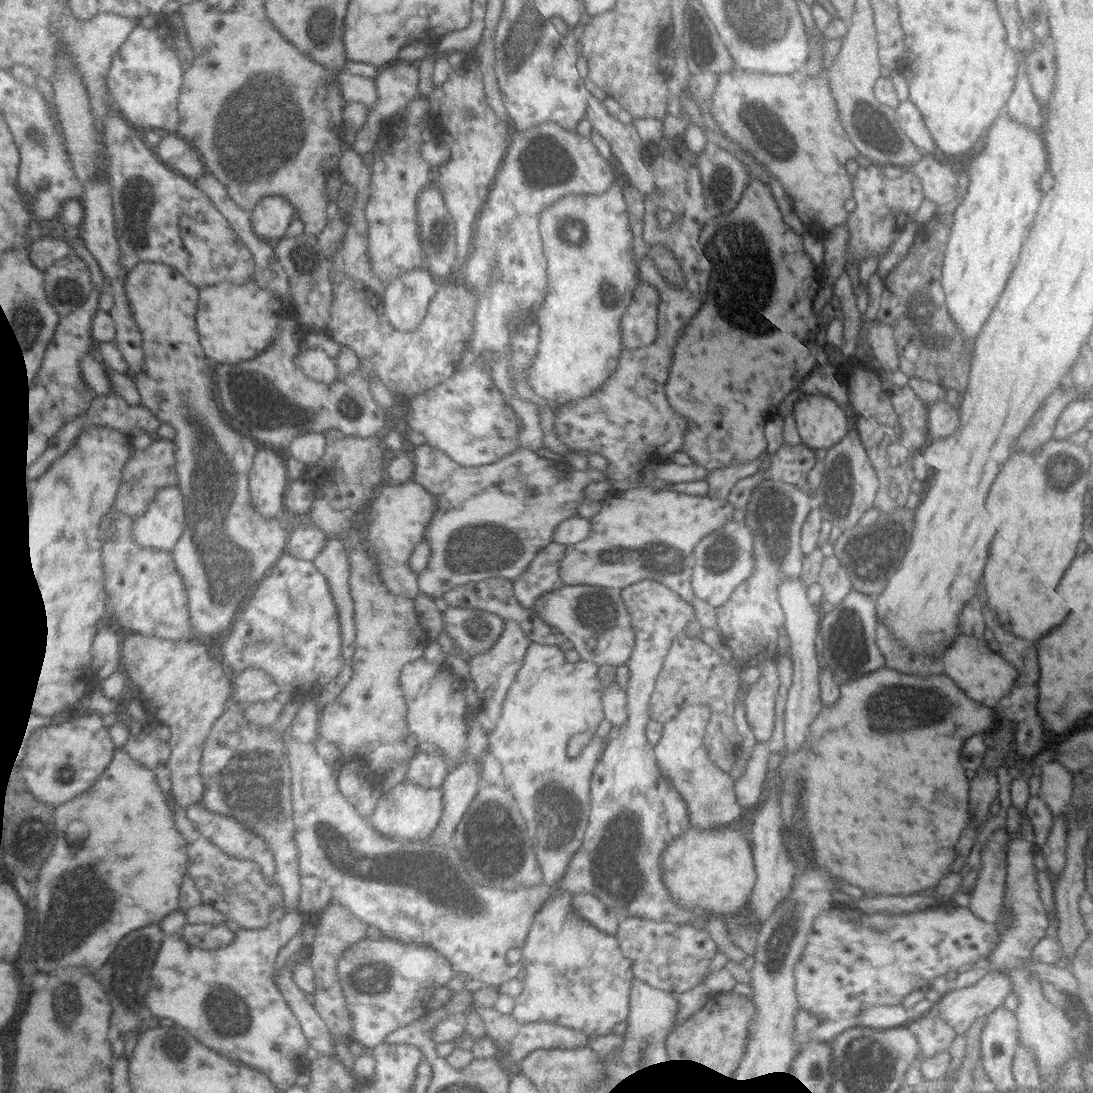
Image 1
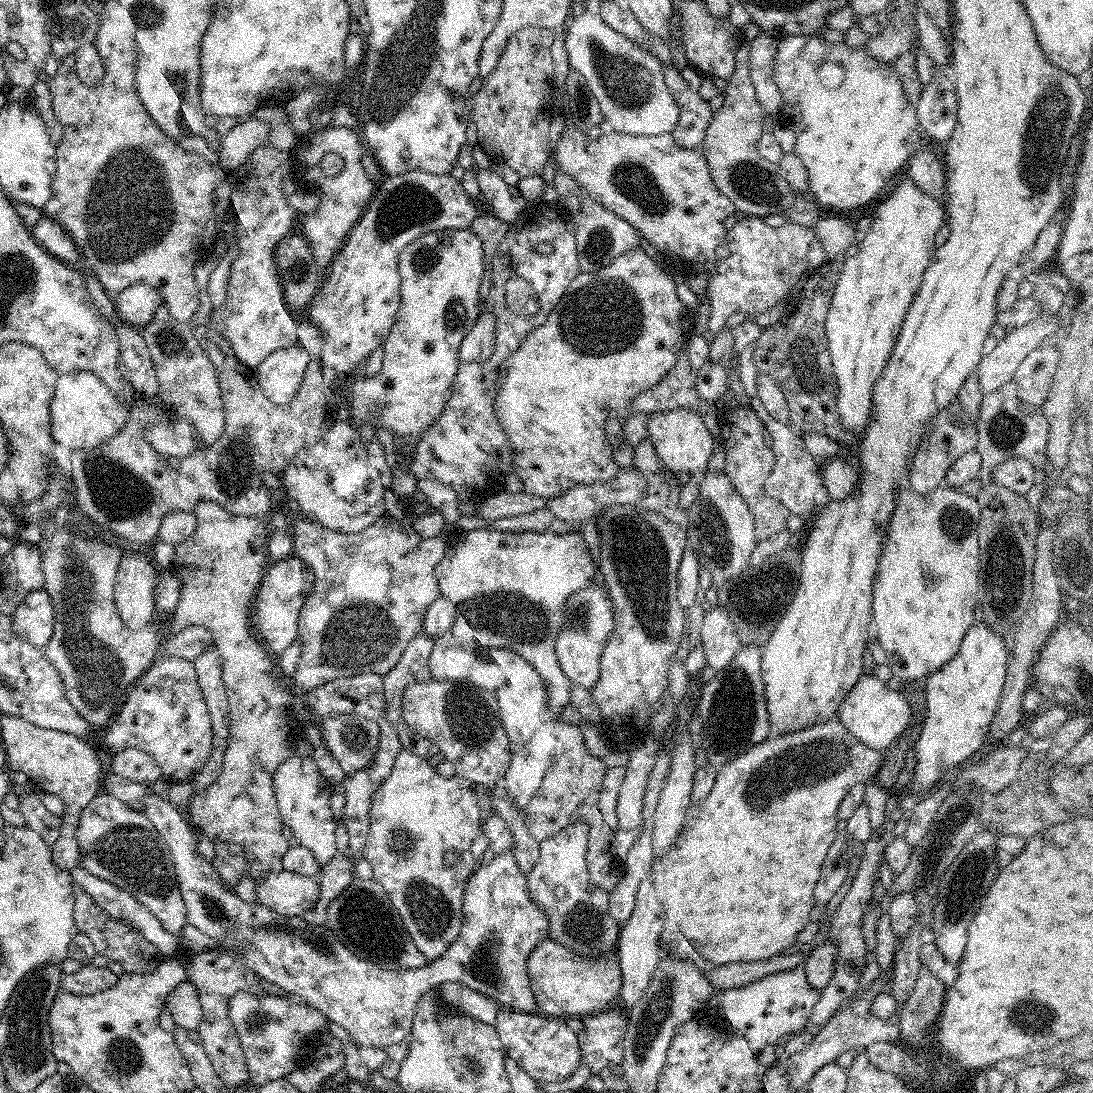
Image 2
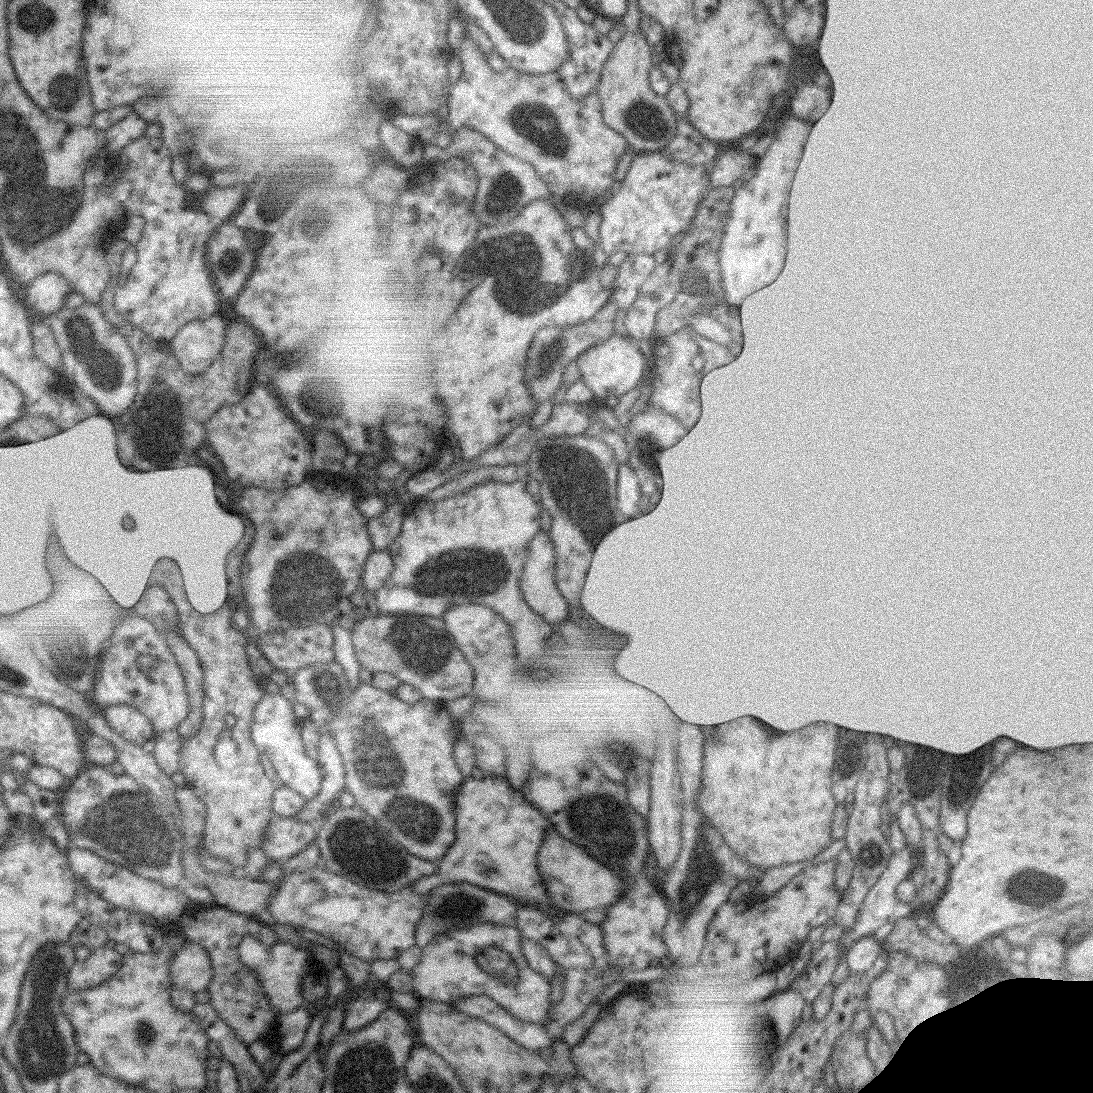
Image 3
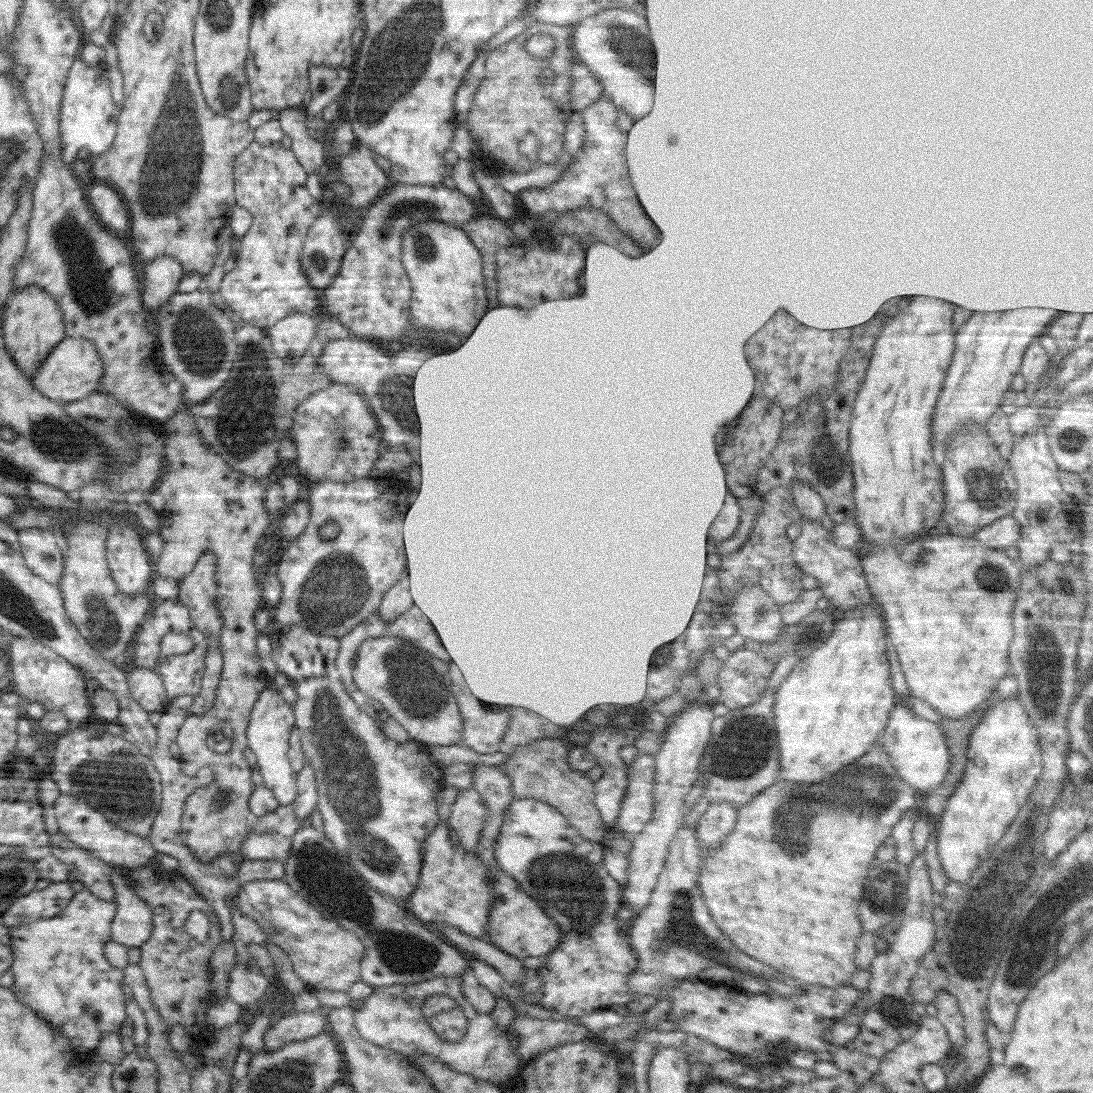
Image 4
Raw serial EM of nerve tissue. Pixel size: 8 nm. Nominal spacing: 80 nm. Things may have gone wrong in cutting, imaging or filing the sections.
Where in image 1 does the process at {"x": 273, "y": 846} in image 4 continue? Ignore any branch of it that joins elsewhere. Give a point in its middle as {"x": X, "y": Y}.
{"x": 409, "y": 815}

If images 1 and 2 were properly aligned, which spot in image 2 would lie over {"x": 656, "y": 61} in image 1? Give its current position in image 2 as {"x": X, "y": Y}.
{"x": 542, "y": 125}

